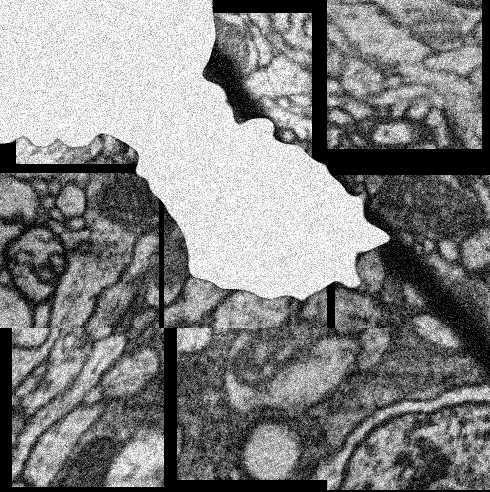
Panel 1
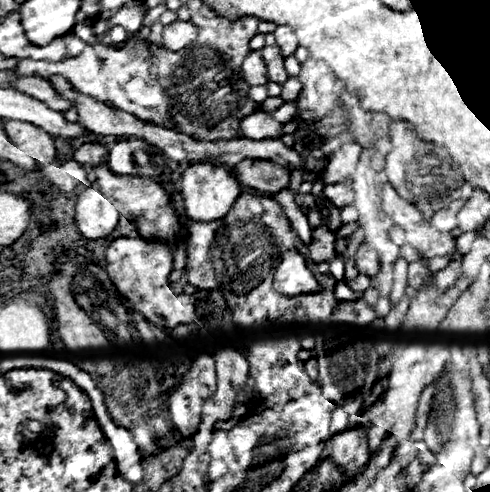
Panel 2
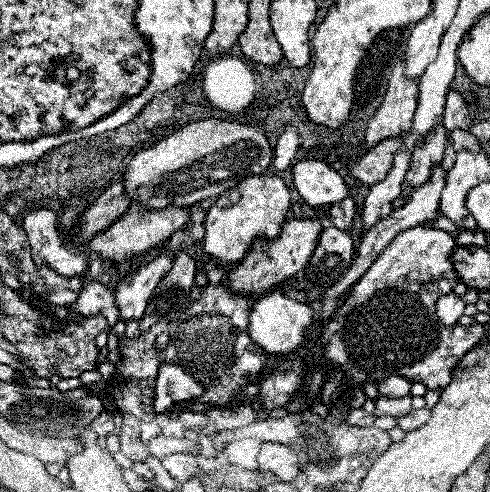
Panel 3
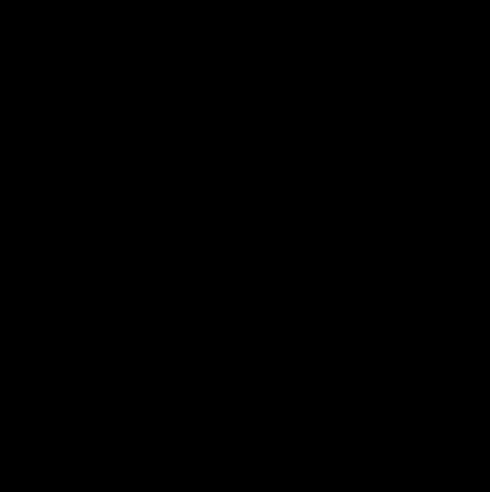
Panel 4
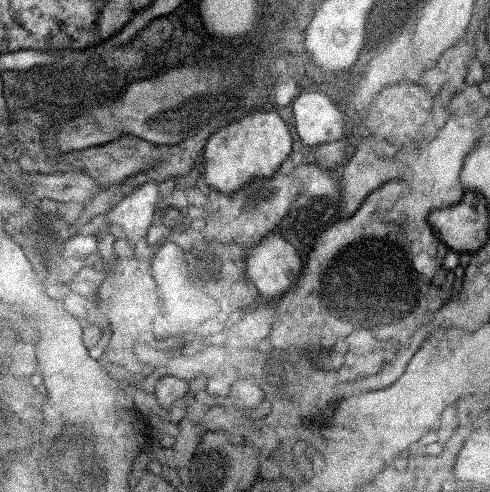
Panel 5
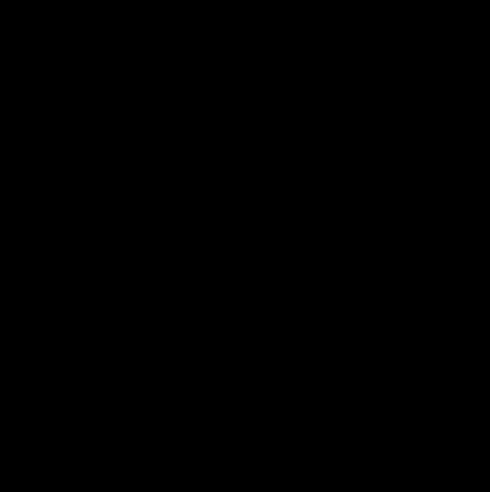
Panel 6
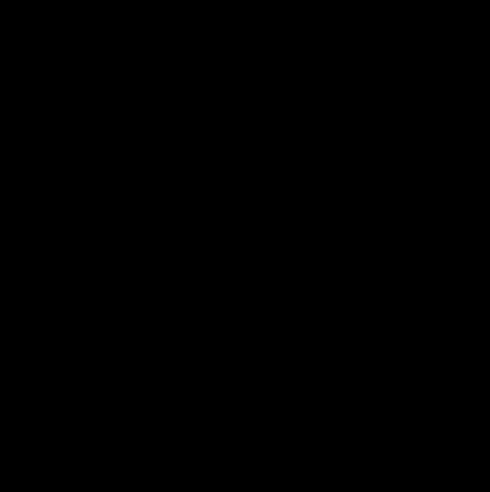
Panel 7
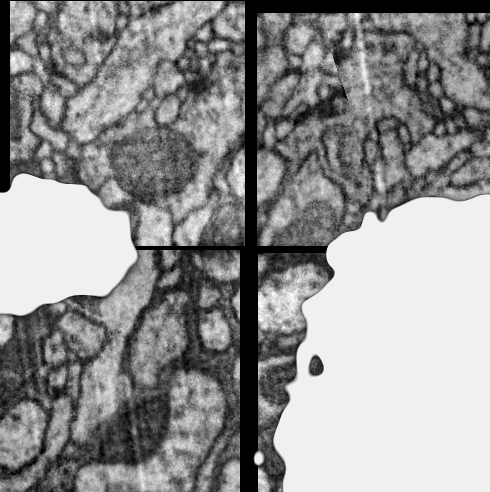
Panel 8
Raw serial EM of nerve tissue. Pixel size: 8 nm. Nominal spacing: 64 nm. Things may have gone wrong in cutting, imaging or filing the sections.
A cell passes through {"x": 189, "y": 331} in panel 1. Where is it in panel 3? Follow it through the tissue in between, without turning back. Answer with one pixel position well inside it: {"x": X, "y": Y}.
{"x": 319, "y": 184}

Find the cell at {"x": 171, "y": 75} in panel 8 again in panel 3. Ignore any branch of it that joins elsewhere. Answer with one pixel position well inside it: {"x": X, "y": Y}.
{"x": 397, "y": 407}

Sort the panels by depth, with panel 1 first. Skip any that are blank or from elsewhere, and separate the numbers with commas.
1, 2, 3, 5, 8

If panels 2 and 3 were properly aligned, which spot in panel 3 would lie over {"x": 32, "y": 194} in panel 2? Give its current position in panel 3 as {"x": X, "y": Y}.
{"x": 347, "y": 130}

